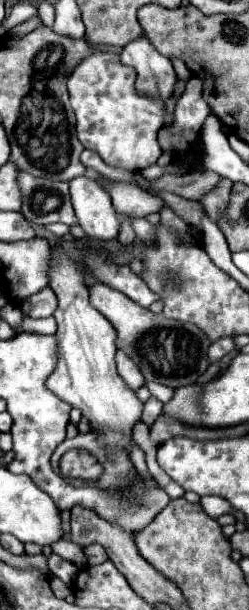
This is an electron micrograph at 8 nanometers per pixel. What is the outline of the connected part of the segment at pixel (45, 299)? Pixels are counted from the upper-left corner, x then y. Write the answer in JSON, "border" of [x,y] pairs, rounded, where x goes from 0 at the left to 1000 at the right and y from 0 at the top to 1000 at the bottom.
{"border":[[[173,472],[165,479],[84,495],[84,511],[116,521],[189,521],[221,508],[229,508],[229,485],[205,472]]]}

